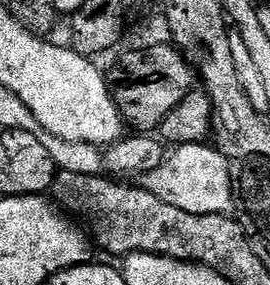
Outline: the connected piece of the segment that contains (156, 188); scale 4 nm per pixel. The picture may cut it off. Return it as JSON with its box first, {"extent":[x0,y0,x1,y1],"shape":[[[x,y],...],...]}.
{"extent":[143,143,235,215],"shape":[[[209,143],[176,146],[163,164],[144,174],[143,188],[163,199],[163,203],[171,203],[171,207],[179,207],[179,211],[195,215],[229,215],[235,209],[235,190],[229,164],[220,149]]]}

